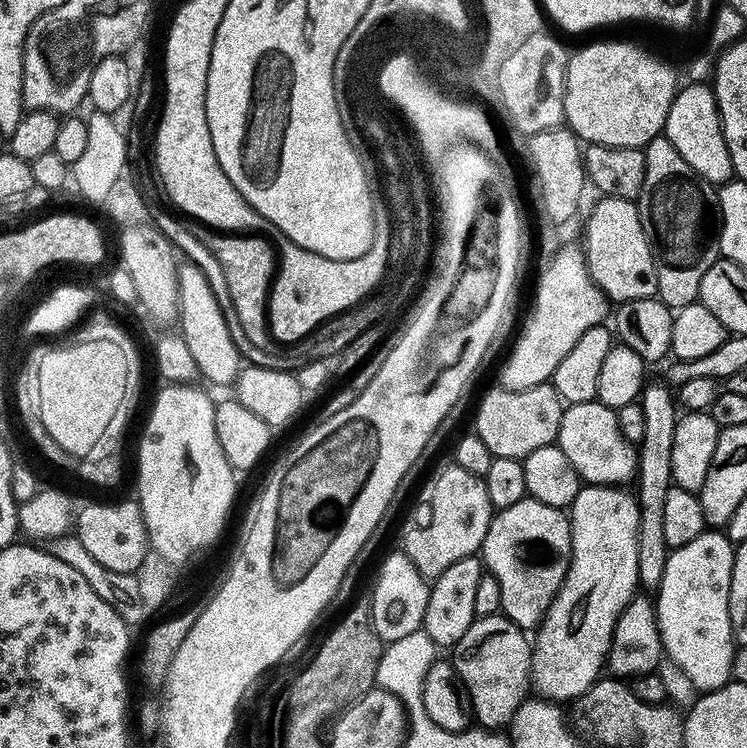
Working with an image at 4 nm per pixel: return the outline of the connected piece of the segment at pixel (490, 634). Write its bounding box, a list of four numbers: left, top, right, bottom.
[454,614,533,730]

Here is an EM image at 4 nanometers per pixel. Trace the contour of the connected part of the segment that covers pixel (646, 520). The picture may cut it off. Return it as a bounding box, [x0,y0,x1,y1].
[635,383,678,590]

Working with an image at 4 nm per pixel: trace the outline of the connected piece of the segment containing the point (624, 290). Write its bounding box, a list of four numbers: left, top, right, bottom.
[586,196,658,302]

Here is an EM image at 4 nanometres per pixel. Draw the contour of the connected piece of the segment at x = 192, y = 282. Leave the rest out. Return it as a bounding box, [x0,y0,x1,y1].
[176,262,242,385]

